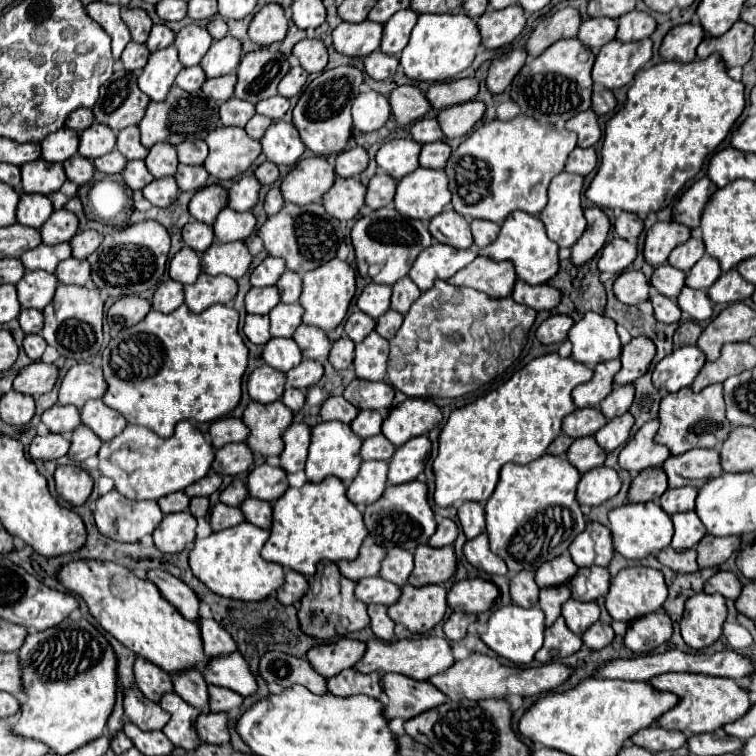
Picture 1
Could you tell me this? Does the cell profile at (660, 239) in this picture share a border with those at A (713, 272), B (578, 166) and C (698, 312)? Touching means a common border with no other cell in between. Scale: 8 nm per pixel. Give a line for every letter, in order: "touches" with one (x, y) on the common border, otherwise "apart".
A: apart
B: apart
C: apart

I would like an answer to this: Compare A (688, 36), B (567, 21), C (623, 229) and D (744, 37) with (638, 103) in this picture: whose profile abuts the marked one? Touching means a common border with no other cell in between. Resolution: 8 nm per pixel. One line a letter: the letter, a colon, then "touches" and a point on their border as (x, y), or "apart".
A: touches (679, 62)
B: apart
C: touches (630, 211)
D: touches (715, 53)

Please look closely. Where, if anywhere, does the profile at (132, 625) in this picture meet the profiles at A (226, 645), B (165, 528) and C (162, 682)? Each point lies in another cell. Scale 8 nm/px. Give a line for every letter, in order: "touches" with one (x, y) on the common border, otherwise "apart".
A: touches (201, 640)
B: apart
C: touches (154, 664)

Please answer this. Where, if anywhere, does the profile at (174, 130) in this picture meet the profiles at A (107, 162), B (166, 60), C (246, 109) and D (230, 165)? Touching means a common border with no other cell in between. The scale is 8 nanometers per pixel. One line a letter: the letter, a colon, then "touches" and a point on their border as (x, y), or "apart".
A: apart
B: touches (166, 95)
C: touches (219, 114)
D: touches (212, 130)

